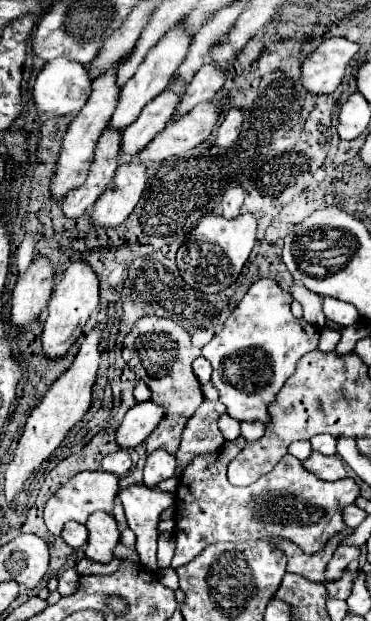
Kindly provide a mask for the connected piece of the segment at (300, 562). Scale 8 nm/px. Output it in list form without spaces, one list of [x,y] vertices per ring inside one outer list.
[[[349,528],[349,530],[343,532],[341,536],[333,538],[333,540],[325,546],[325,550],[321,550],[321,552],[317,552],[317,554],[305,554],[299,546],[293,546],[293,542],[285,542],[283,538],[275,538],[273,544],[275,544],[279,550],[283,550],[285,556],[287,556],[287,572],[299,574],[299,576],[303,576],[303,578],[307,578],[307,580],[321,582],[321,580],[323,580],[325,566],[327,566],[327,562],[331,560],[335,548],[337,548],[339,542],[341,542],[347,534],[351,534],[351,532],[353,532],[353,530]]]

